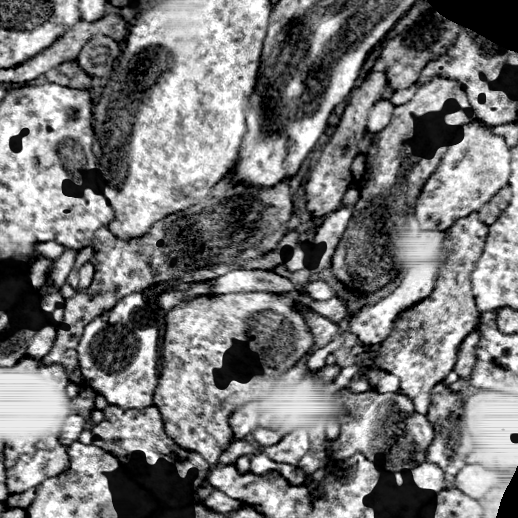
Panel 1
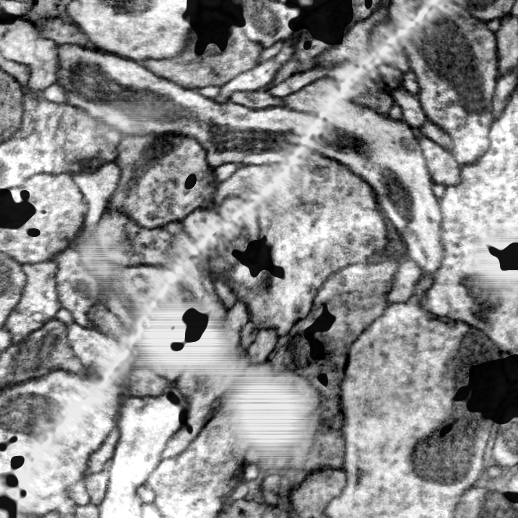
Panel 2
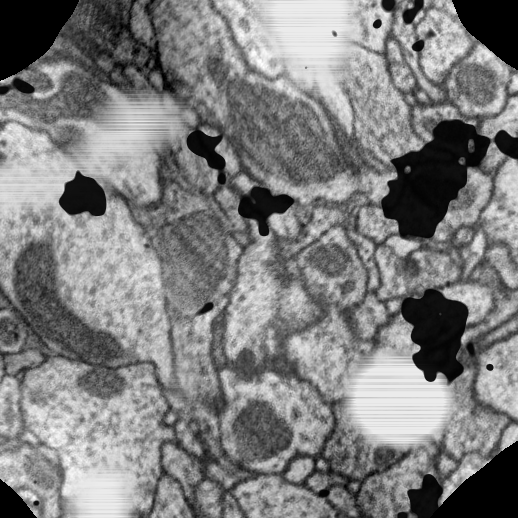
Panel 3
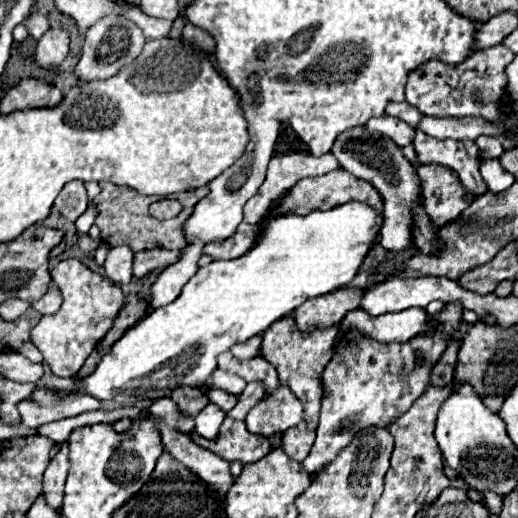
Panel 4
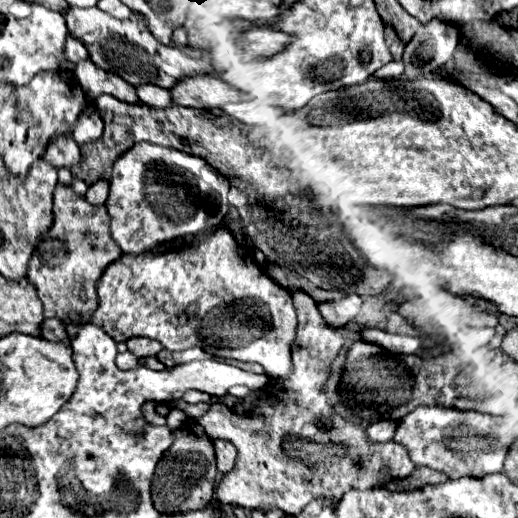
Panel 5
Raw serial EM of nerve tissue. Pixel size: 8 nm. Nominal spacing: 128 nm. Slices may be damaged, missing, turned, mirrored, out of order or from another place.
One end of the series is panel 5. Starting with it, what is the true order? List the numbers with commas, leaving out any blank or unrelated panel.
5, 1, 3, 2, 4

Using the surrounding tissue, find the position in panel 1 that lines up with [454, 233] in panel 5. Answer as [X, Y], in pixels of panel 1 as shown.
[274, 101]

